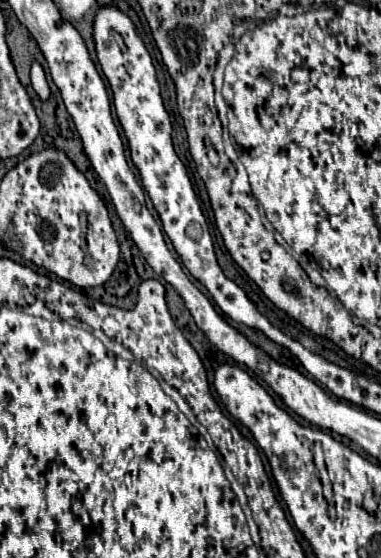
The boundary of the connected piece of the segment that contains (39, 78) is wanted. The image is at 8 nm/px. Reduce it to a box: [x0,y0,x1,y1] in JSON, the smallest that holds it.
[30,63,50,101]

